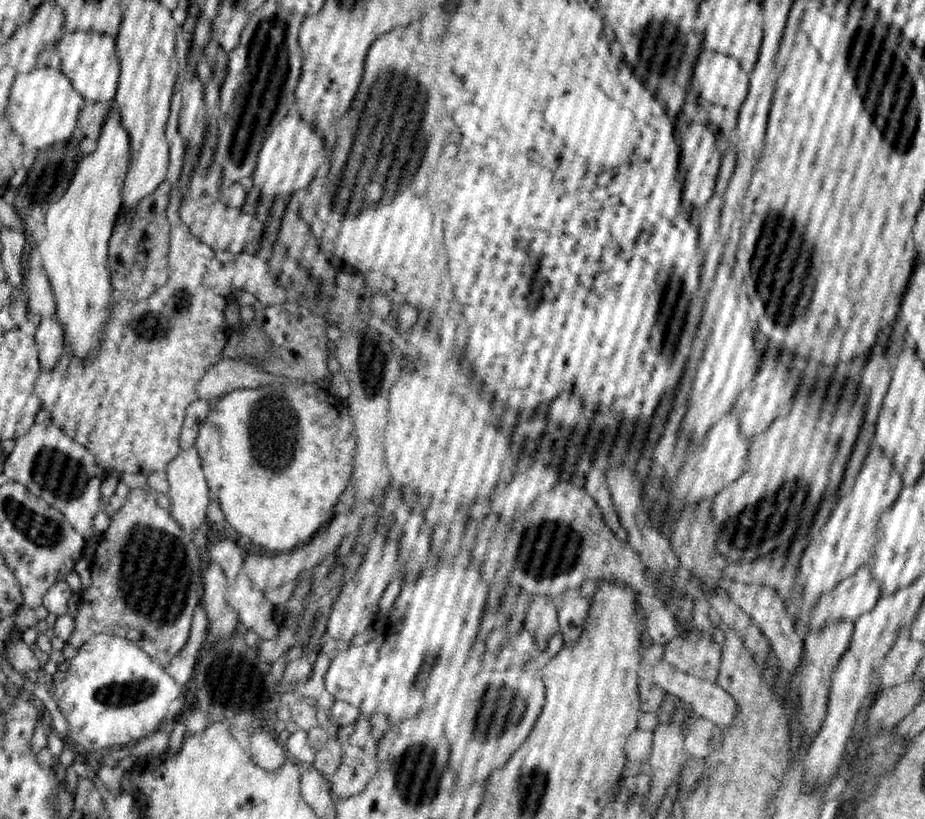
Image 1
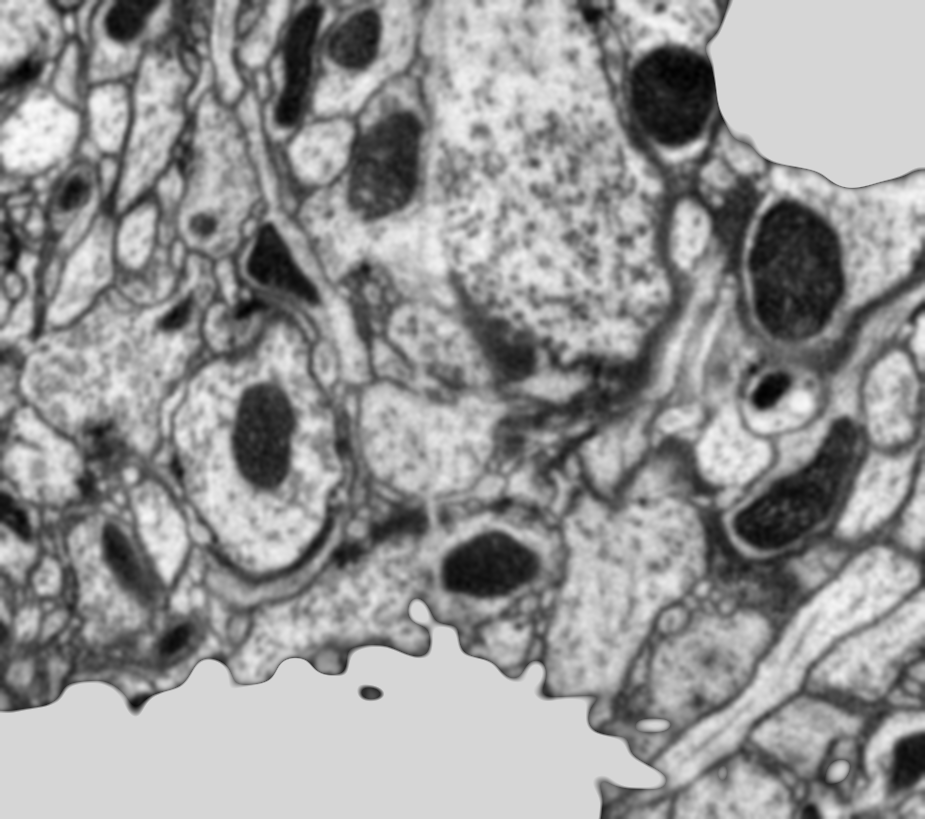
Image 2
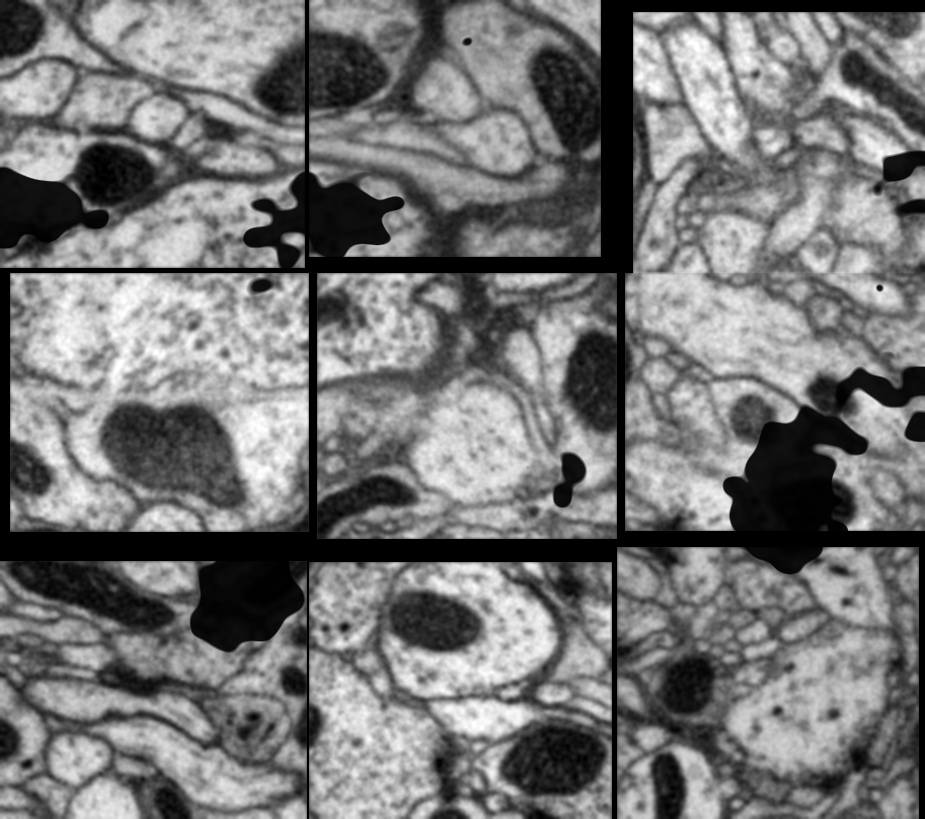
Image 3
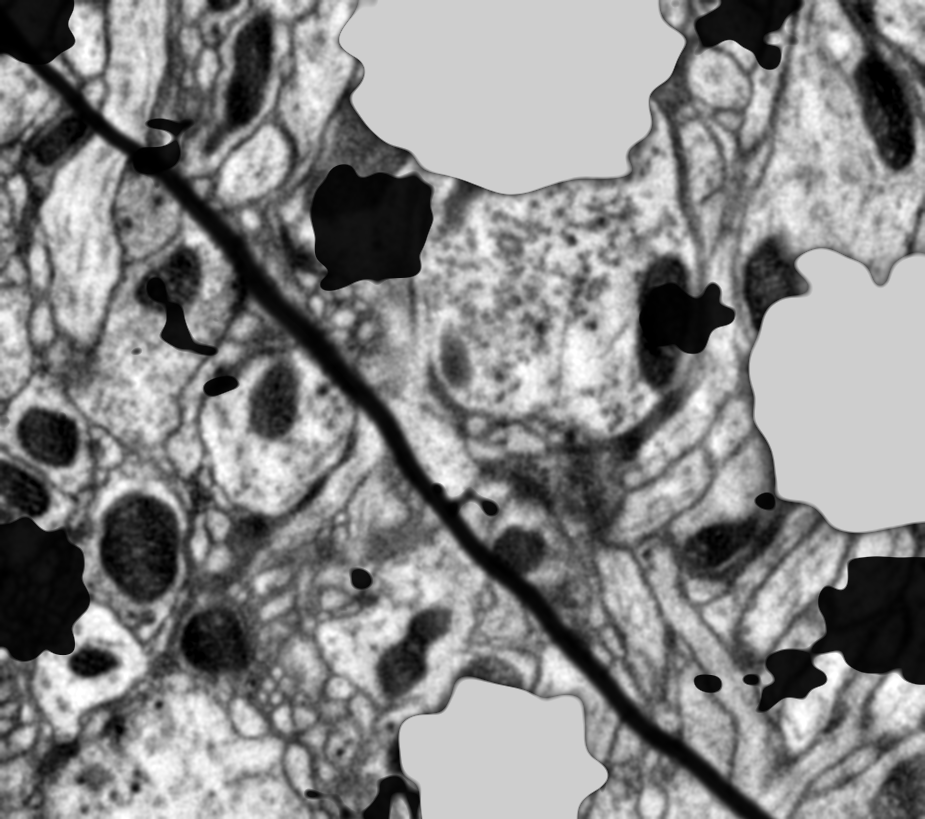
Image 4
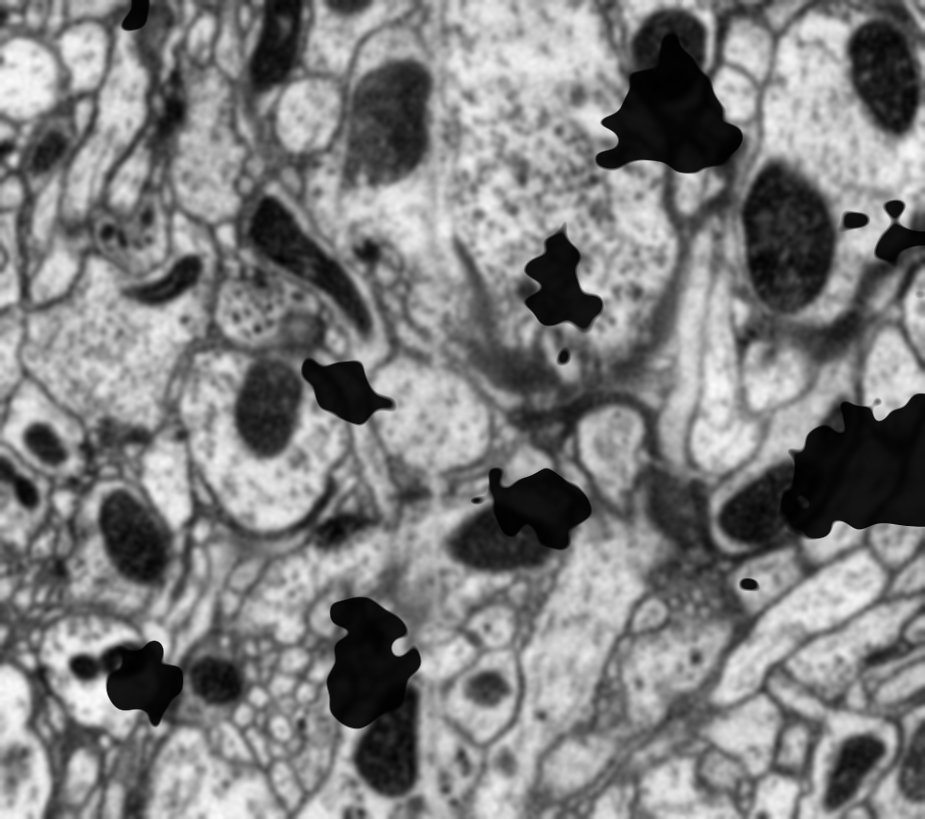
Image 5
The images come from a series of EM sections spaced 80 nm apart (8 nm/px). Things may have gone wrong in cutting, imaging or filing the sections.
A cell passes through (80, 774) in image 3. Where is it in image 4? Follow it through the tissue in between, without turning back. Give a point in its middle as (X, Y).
(79, 30)

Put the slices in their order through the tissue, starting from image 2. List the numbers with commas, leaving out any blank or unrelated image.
2, 5, 3, 1, 4

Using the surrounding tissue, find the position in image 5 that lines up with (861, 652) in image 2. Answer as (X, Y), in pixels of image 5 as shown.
(827, 650)

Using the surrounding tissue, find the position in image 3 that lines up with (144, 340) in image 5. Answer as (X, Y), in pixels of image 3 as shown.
(349, 725)

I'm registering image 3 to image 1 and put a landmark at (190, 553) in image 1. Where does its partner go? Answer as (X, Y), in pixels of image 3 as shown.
(543, 723)

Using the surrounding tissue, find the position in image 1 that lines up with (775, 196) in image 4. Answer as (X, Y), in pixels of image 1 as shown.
(780, 189)

